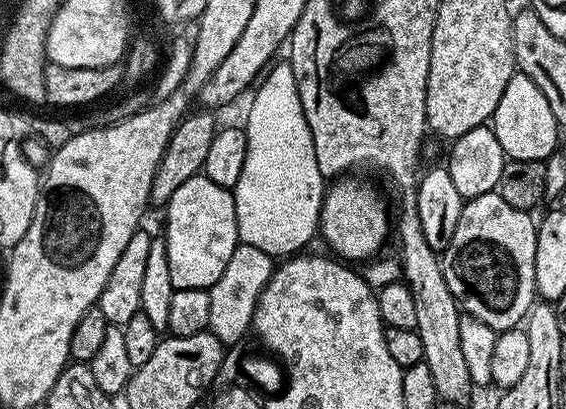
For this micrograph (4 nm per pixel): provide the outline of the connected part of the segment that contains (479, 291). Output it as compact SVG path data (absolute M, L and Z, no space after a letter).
M497 191L485 193L479 197L471 197L465 202L463 209L460 211L460 219L457 220L456 231L453 232L451 242L440 253L444 279L448 283L448 291L452 291L452 295L458 301L461 312L467 317L475 317L481 323L486 323L488 327L495 331L505 331L521 326L525 322L530 310L536 304L536 235L538 234L538 226L535 218L532 219L530 217L533 216L527 210L512 207L512 203L504 203L504 199Z

